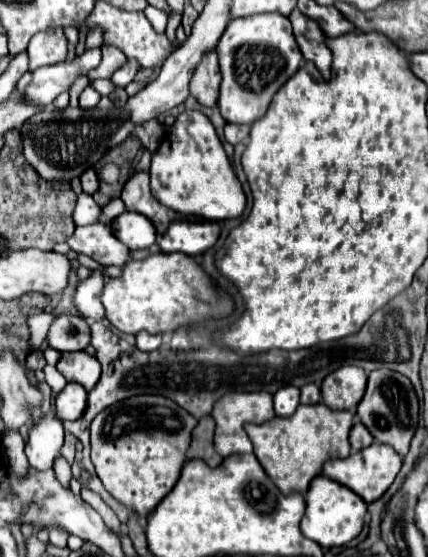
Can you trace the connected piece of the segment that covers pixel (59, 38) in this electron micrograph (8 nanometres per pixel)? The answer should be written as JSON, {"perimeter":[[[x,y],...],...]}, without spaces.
{"perimeter":[[[51,29],[37,33],[27,47],[29,53],[29,69],[45,67],[45,65],[55,65],[65,61],[67,57],[67,39],[63,35],[63,29]]]}

